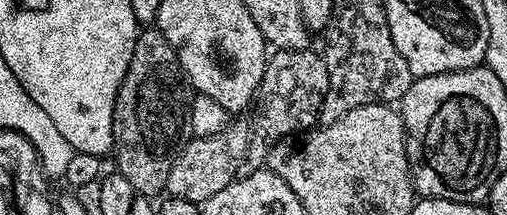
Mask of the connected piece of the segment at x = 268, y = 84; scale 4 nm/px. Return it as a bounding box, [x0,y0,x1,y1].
[241,49,329,174]

